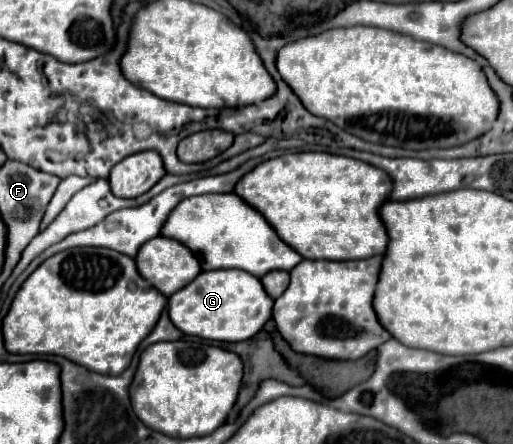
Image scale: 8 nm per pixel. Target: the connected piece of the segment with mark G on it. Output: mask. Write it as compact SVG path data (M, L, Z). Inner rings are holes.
M244 270L200 272L198 278L194 278L188 286L184 286L182 290L178 290L168 298L168 314L178 330L190 336L200 336L206 340L220 340L220 342L240 342L256 336L262 330L262 326L272 318L272 306L274 300L266 294L262 282Z

